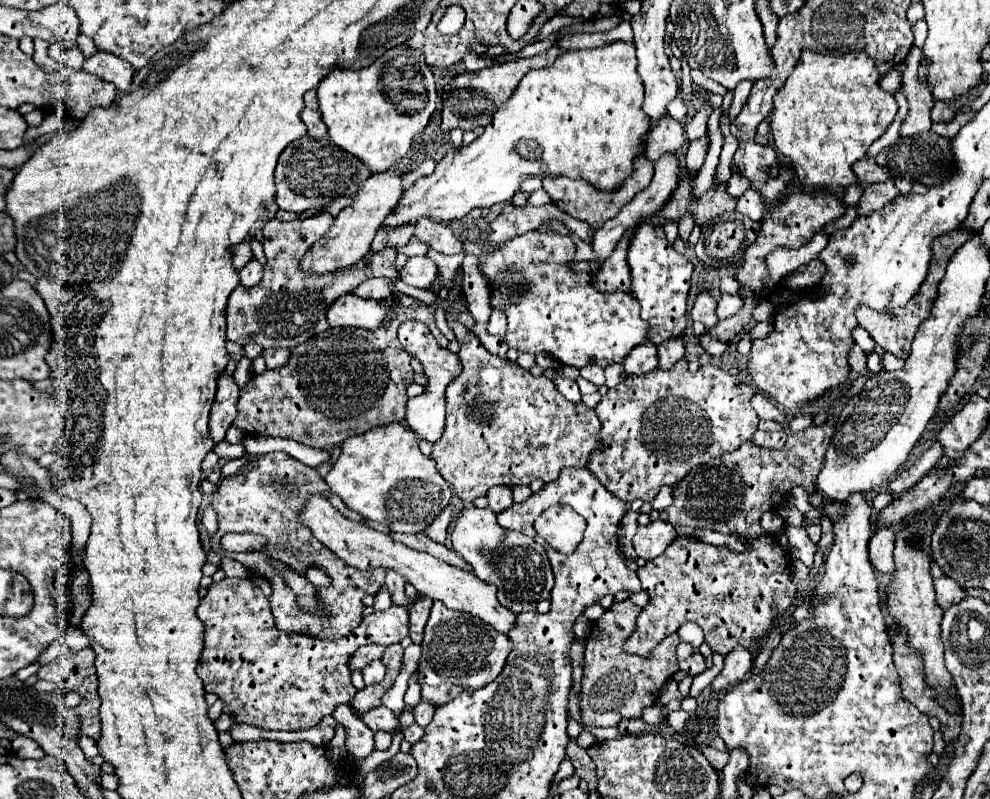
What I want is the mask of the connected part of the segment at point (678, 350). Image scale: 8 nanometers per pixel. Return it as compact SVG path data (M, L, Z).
M670 337L670 341L664 341L658 345L658 361L660 369L670 369L678 359L684 357L684 337Z

